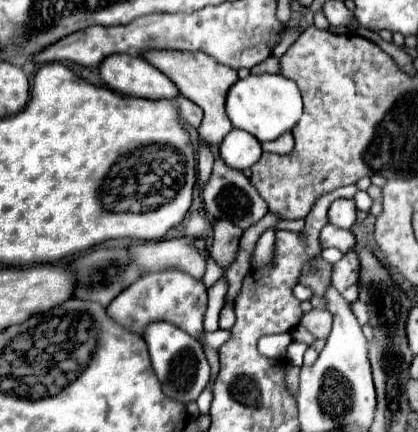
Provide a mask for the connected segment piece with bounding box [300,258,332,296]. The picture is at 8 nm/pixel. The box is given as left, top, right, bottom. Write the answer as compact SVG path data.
M316 258L314 270L310 274L302 276L300 284L308 286L314 292L314 296L322 296L324 290L326 290L326 286L330 284L330 268L332 266L328 262L324 262L322 258Z

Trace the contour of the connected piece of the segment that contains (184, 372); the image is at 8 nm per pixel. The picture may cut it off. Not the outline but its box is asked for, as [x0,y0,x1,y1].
[144,322,210,404]

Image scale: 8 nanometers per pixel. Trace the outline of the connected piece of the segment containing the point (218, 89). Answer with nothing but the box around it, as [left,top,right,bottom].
[144,50,238,146]

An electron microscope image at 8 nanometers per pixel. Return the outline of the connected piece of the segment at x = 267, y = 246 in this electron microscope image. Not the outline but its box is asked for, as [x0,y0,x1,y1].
[252,228,274,270]

